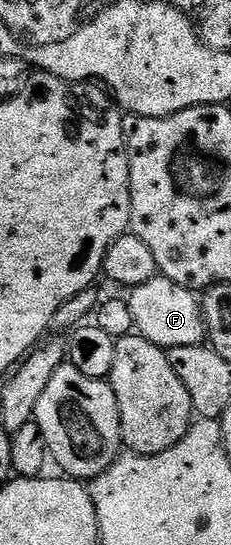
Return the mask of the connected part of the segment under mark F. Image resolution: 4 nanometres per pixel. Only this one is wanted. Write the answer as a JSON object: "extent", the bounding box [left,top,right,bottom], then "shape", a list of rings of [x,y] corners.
{"extent":[127,275,206,351],"shape":[[[158,275],[147,283],[132,286],[130,293],[133,294],[128,294],[127,300],[134,330],[160,349],[168,351],[175,347],[199,345],[206,340],[205,316],[194,290],[174,285],[171,279]]]}

